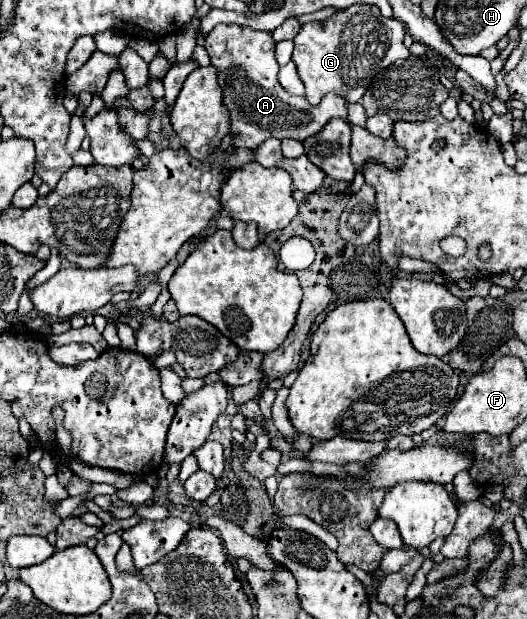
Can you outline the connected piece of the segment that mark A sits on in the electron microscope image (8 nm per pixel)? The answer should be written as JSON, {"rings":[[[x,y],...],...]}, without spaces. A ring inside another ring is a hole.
{"rings":[[[218,24],[206,36],[204,48],[210,56],[210,64],[218,70],[218,84],[222,86],[224,106],[230,112],[230,132],[234,134],[232,144],[236,148],[254,150],[272,136],[278,140],[294,138],[302,142],[318,134],[332,118],[348,122],[348,102],[342,96],[326,94],[320,104],[310,106],[304,96],[292,96],[280,86],[274,46],[276,40],[270,32],[256,32],[238,24]],[[236,68],[242,70],[242,74],[232,74]]]}

